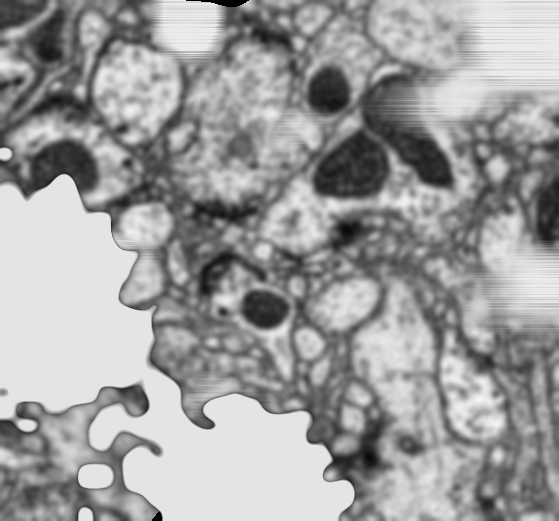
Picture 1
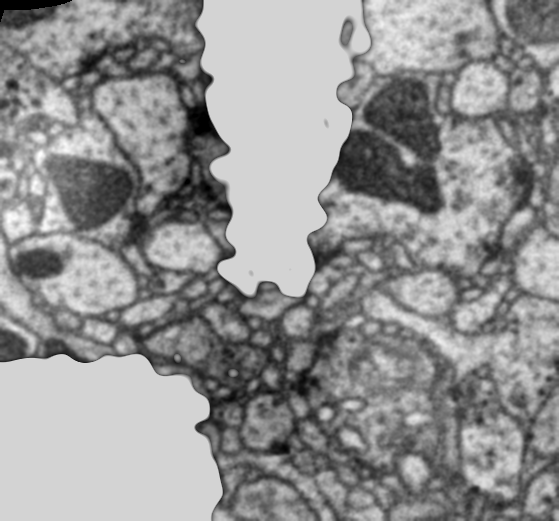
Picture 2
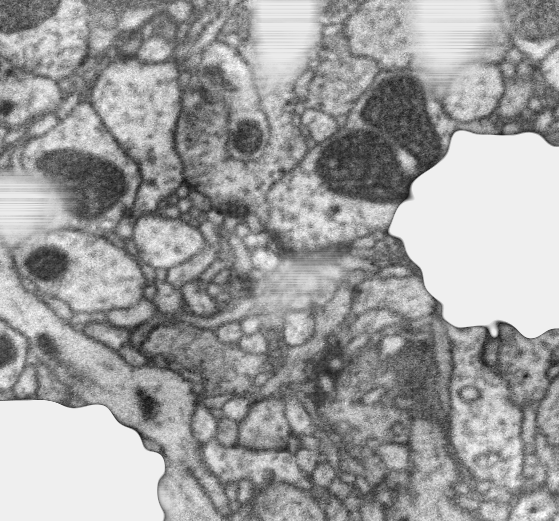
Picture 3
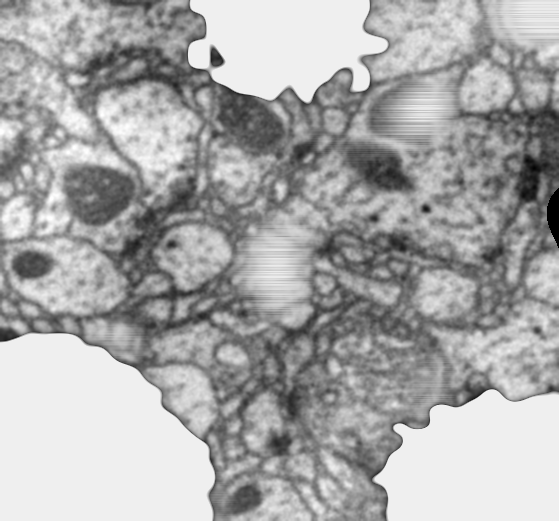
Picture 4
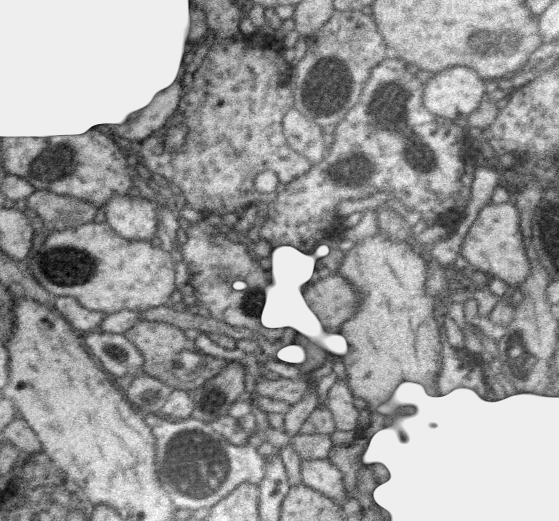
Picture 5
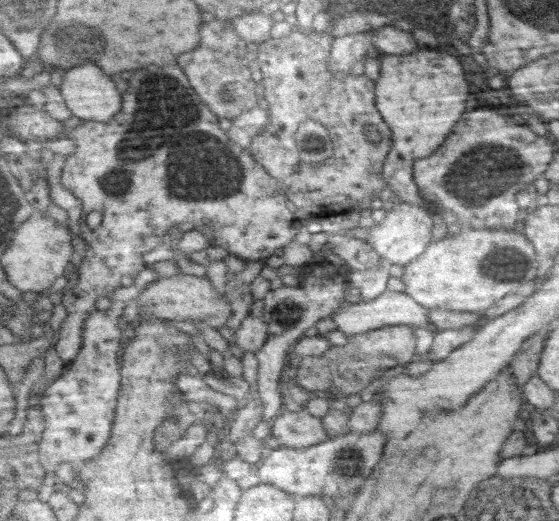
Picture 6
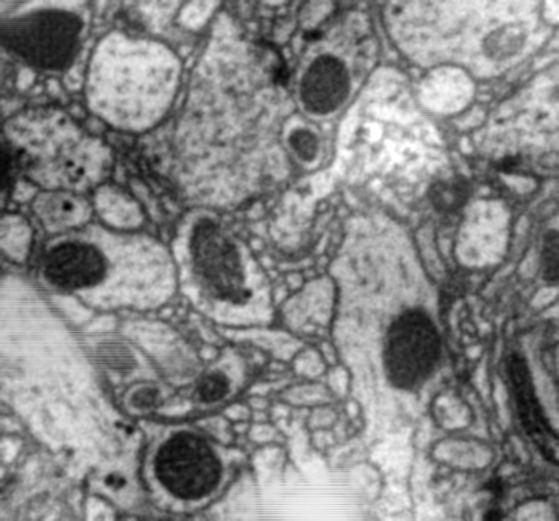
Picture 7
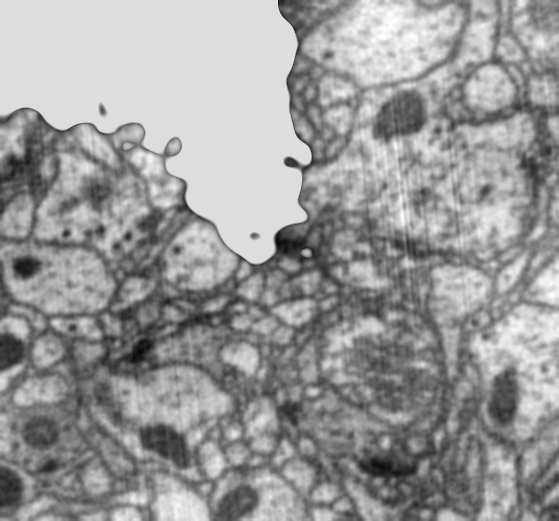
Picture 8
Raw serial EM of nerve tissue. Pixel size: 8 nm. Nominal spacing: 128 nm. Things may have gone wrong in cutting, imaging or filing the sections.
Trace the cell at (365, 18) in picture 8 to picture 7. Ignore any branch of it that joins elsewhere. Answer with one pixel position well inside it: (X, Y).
(453, 10)

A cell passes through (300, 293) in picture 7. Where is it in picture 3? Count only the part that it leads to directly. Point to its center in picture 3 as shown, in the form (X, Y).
(414, 298)

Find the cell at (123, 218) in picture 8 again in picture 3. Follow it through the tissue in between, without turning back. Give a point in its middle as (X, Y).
(90, 184)

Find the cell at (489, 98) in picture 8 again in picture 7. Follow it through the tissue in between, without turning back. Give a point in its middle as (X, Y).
(446, 91)

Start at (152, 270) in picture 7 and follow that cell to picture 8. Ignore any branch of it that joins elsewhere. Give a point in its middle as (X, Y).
(59, 281)

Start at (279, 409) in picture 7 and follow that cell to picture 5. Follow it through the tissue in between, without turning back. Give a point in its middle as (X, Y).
(322, 476)

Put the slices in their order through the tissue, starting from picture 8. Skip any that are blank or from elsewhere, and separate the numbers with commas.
8, 4, 2, 3, 6, 1, 5, 7

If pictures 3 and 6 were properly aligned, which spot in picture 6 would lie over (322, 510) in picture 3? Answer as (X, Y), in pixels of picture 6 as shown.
(236, 510)

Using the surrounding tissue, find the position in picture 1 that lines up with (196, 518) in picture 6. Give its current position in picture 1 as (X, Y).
(362, 518)

